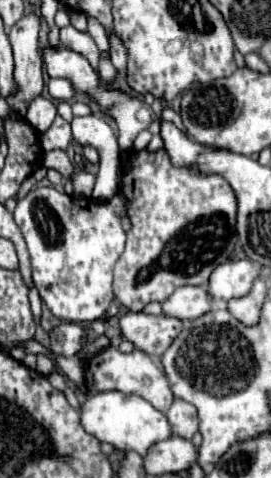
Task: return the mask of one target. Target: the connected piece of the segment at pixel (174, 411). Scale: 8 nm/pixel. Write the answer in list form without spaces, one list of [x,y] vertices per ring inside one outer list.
[[[175,400],[167,412],[167,420],[175,436],[189,440],[197,432],[197,410],[189,402]]]

